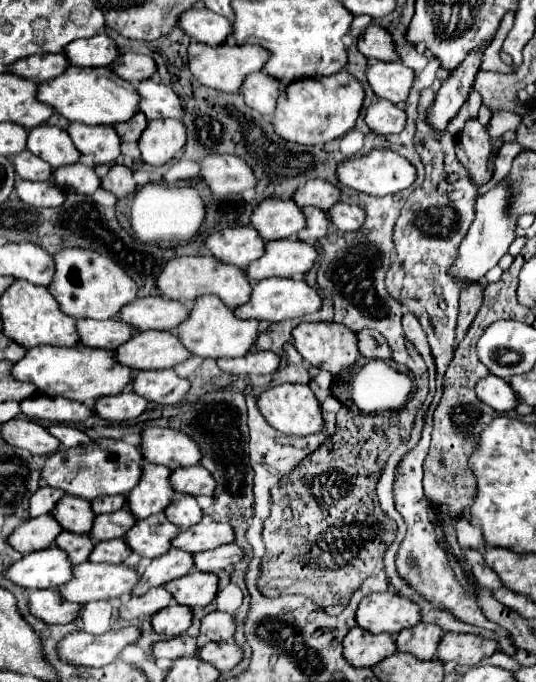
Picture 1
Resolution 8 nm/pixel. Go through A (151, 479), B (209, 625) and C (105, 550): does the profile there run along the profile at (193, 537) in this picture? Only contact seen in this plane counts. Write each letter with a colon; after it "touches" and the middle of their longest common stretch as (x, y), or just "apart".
A: apart
B: apart
C: apart

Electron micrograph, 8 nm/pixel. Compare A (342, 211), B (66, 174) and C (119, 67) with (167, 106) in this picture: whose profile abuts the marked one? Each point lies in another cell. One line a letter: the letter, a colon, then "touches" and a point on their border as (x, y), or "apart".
A: apart
B: apart
C: touches (144, 79)

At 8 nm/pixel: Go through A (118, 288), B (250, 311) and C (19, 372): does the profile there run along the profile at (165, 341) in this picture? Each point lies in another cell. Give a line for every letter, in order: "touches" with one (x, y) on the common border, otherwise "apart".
A: apart
B: apart
C: touches (122, 363)

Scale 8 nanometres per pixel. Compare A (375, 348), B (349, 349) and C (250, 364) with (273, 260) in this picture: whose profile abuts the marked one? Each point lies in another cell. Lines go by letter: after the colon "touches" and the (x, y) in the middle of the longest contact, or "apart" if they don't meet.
A: apart
B: apart
C: apart

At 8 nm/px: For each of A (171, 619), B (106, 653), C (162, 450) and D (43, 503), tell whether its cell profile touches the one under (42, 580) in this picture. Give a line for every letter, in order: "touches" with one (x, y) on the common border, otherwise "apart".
A: apart
B: apart
C: apart
D: apart

